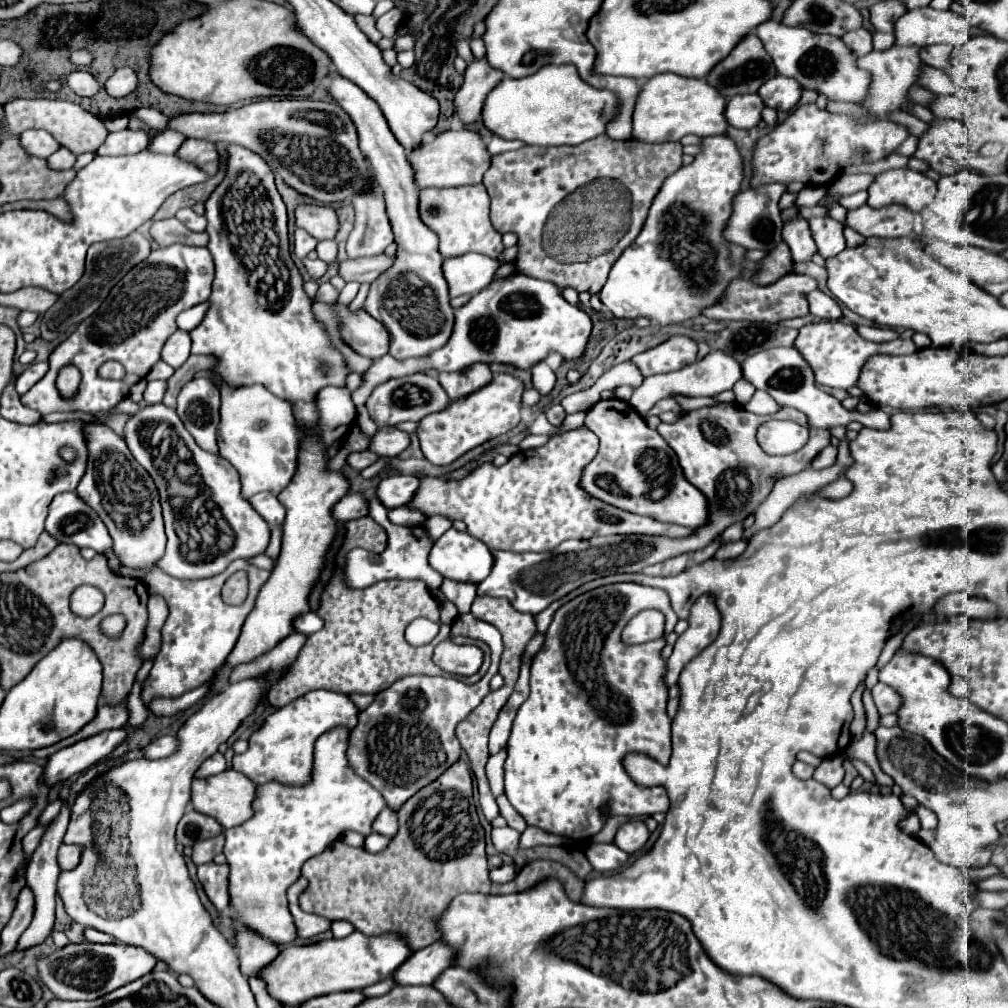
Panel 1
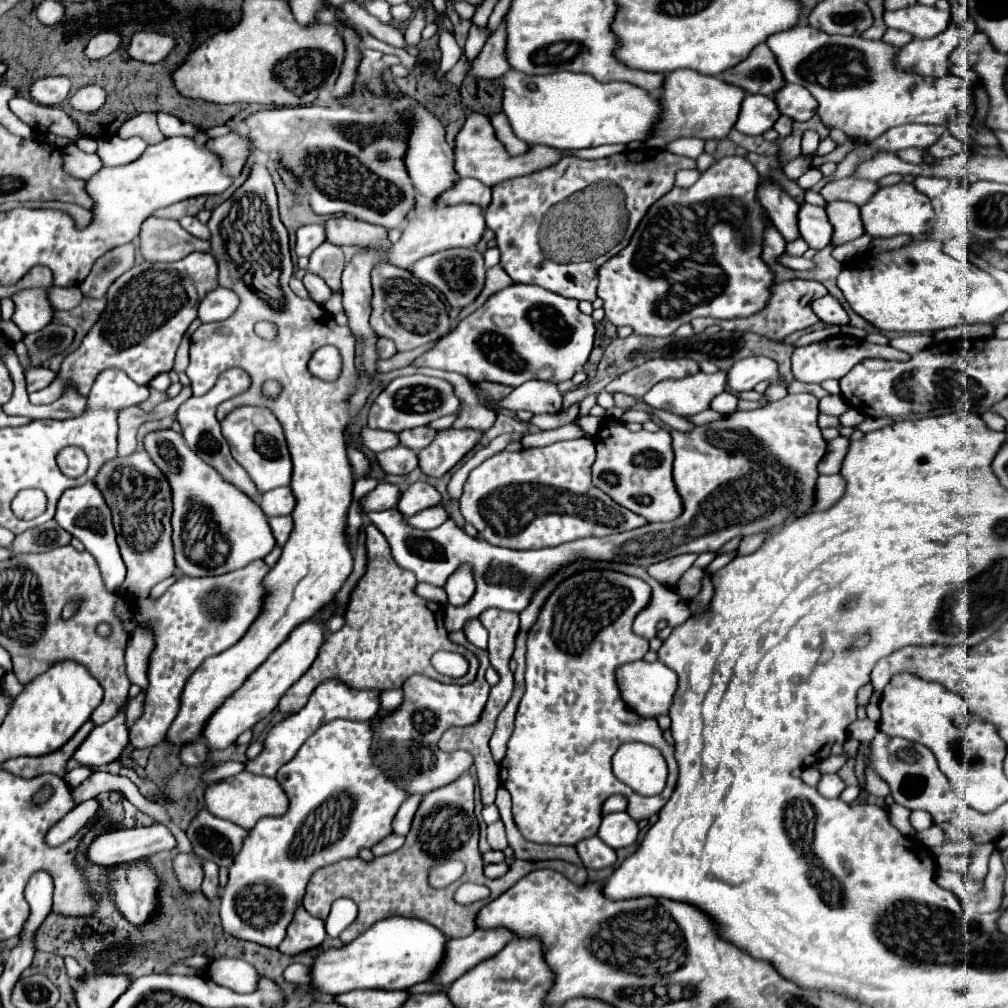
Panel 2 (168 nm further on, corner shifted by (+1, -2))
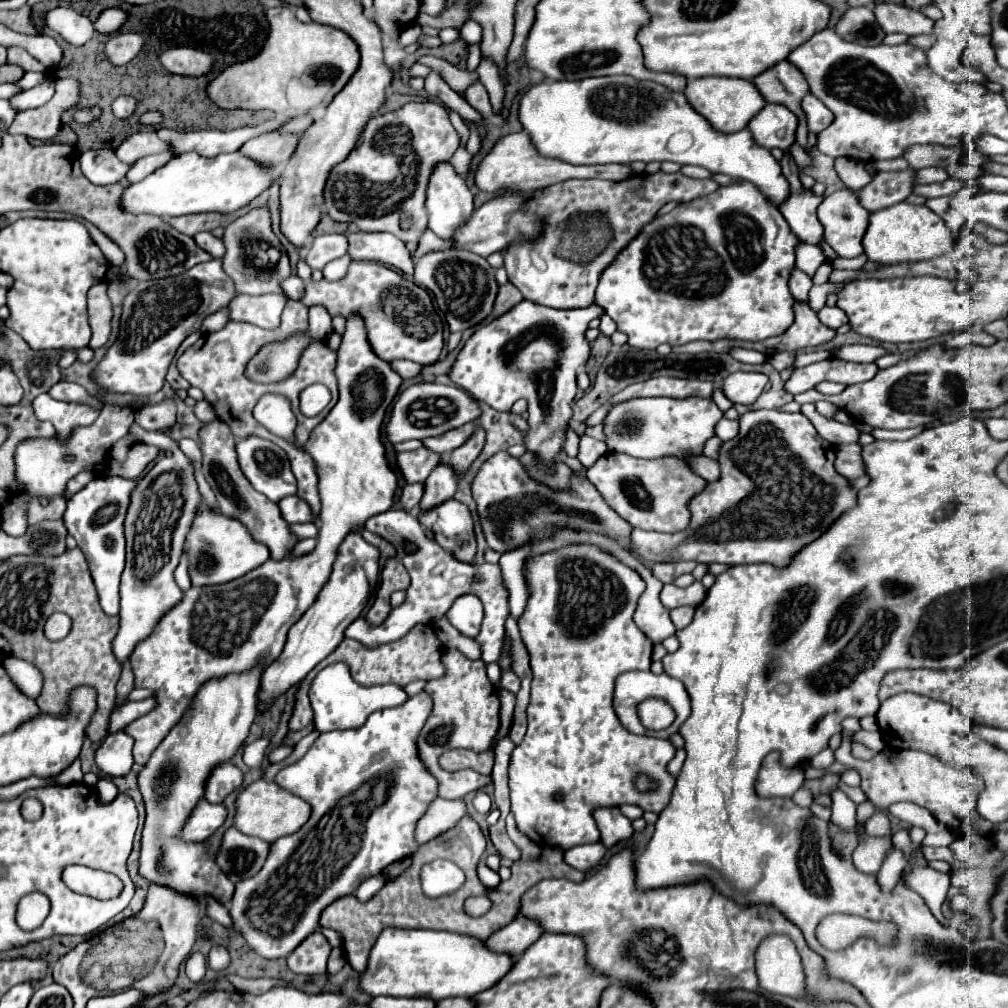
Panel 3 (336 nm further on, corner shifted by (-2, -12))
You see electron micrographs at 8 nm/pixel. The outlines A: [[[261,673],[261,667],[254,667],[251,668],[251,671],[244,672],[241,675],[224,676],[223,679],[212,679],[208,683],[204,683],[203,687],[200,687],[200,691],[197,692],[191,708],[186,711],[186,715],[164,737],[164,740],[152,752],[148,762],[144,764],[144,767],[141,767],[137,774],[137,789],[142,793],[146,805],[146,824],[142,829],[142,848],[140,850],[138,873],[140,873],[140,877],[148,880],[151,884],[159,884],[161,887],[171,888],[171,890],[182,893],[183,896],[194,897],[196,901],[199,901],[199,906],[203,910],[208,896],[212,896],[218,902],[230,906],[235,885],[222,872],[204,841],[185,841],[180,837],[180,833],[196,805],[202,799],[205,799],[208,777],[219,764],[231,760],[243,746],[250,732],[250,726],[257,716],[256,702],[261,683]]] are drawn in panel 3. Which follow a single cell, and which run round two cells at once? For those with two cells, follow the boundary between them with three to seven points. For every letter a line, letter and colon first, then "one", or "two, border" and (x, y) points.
A: one

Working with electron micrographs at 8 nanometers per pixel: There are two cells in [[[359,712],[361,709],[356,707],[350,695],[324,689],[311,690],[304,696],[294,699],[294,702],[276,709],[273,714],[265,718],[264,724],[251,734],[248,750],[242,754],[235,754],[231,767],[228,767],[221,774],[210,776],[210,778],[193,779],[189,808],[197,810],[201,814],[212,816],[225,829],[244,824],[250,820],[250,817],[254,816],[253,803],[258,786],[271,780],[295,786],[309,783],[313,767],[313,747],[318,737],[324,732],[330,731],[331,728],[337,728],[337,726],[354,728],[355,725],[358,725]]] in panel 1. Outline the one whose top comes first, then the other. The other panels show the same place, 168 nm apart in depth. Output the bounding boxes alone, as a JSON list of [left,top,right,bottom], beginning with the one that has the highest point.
[[231,690,361,786],[189,767,257,829]]

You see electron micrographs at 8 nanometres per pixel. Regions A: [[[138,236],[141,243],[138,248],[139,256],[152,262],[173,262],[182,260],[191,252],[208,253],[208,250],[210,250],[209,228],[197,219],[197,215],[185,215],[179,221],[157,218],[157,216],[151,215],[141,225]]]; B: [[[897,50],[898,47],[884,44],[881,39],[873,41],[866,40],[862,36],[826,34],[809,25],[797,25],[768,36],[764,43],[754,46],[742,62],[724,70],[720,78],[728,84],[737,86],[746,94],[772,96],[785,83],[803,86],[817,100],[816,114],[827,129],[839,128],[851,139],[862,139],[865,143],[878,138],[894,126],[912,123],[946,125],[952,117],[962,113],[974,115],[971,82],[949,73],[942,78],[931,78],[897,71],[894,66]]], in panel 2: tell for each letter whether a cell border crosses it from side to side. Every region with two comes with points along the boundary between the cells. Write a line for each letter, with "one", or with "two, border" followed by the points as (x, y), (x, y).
A: two, border (179, 221), (180, 225), (192, 235), (207, 240)
B: two, border (764, 43), (774, 56), (785, 82)

